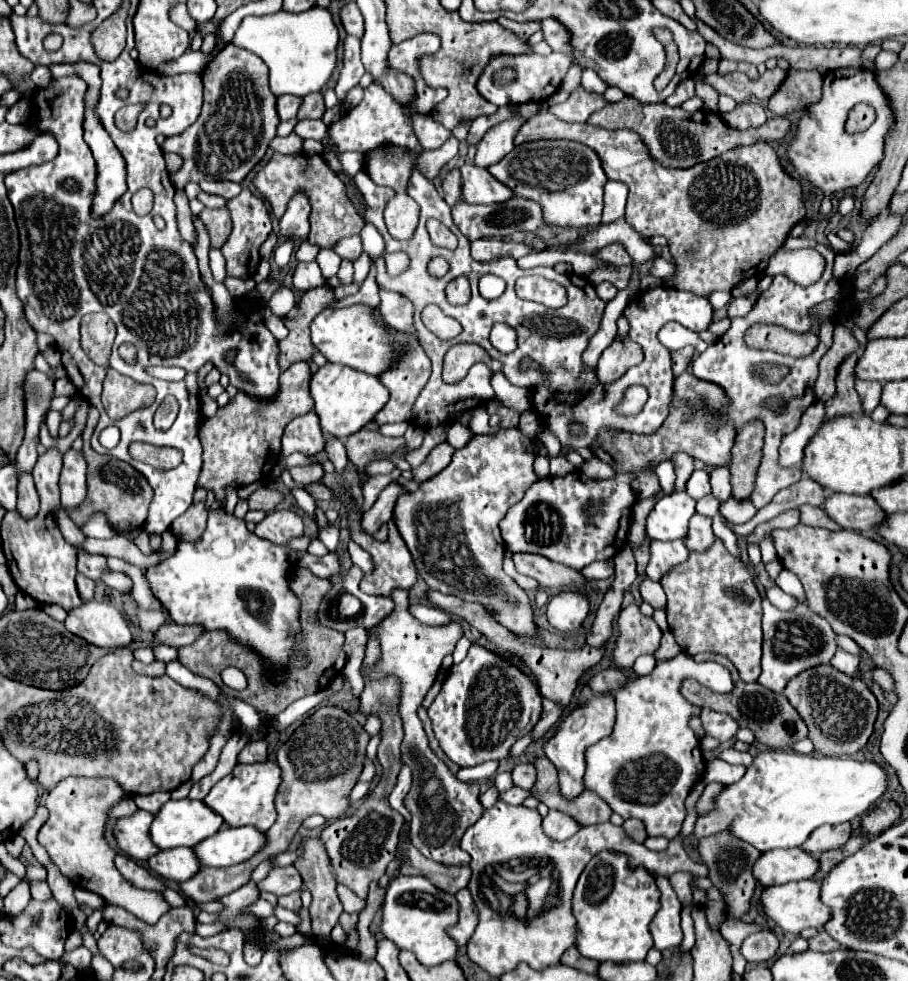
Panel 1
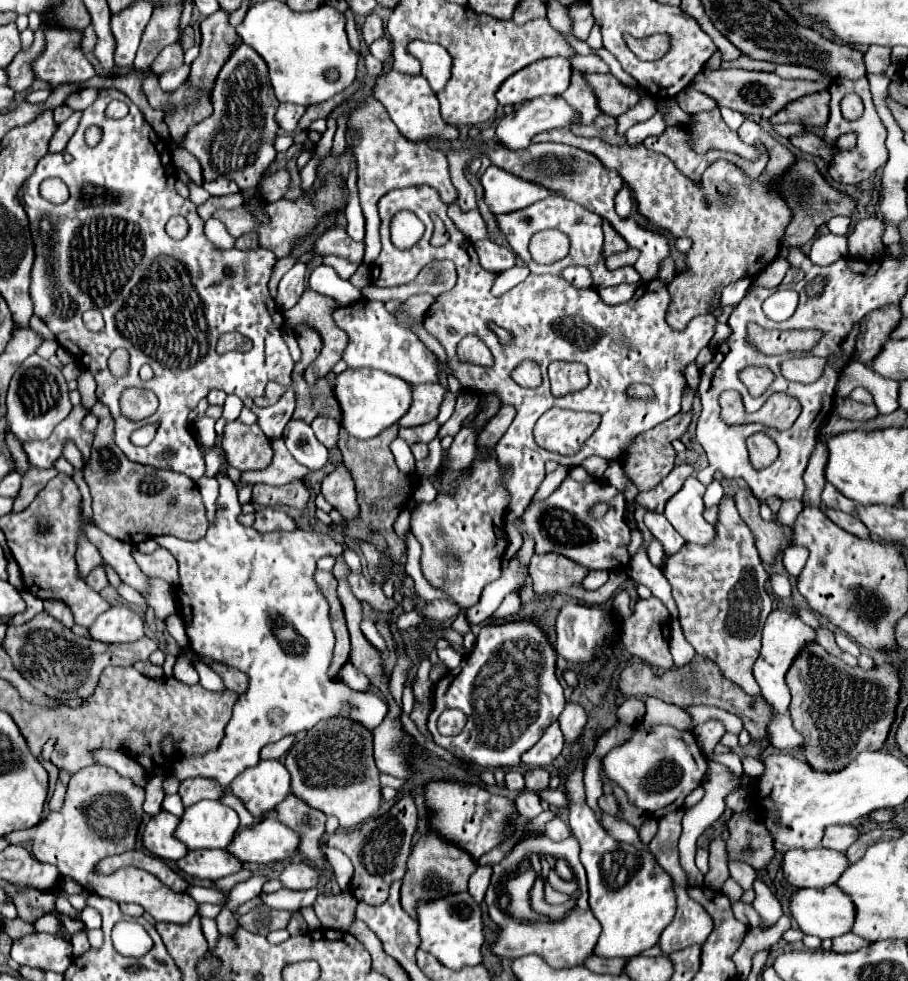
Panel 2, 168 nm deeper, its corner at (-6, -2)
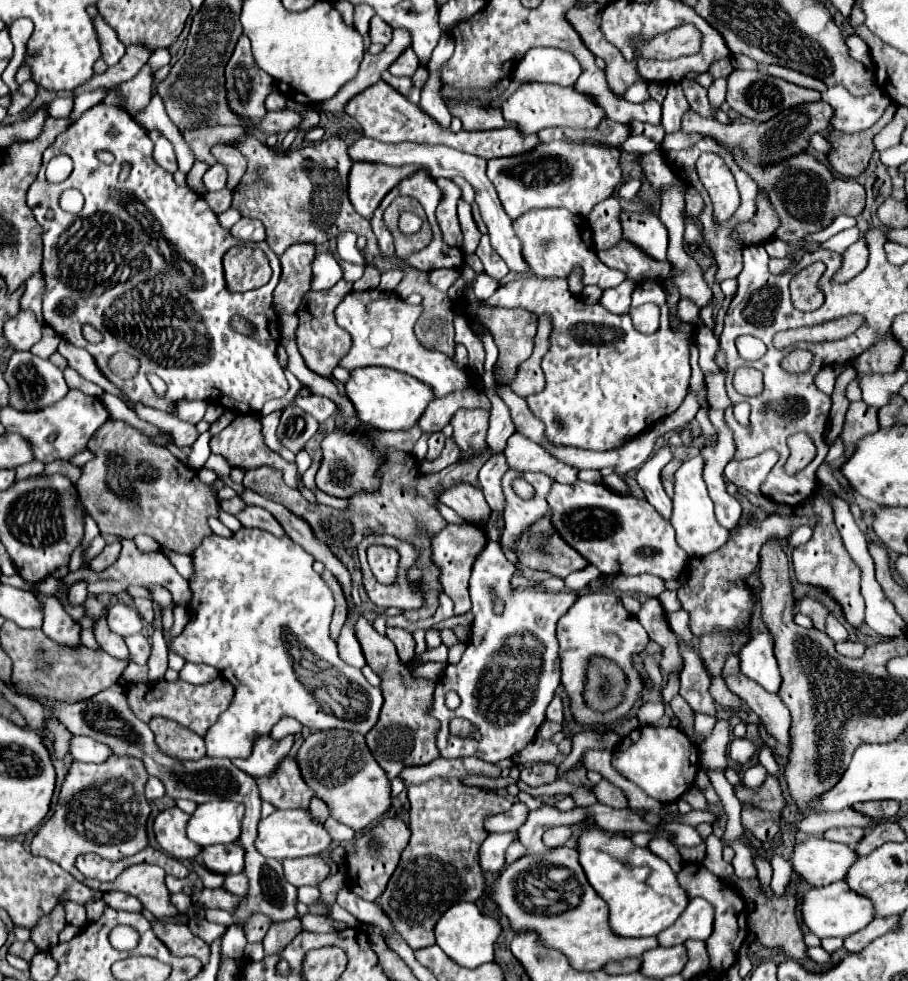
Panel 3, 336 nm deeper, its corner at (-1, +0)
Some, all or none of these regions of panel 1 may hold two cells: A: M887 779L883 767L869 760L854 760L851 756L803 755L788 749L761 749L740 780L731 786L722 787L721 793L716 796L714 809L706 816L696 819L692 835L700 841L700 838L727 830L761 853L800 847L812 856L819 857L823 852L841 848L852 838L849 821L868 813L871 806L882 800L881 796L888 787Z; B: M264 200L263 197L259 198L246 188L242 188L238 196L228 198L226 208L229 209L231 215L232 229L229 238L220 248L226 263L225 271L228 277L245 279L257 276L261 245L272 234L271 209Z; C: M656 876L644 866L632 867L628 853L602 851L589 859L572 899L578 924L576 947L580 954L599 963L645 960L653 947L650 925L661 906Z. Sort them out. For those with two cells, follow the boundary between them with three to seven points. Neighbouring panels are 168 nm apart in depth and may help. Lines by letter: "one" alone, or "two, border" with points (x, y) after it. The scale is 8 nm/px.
A: two, border (848, 821), (819, 825), (801, 846)
B: one
C: one

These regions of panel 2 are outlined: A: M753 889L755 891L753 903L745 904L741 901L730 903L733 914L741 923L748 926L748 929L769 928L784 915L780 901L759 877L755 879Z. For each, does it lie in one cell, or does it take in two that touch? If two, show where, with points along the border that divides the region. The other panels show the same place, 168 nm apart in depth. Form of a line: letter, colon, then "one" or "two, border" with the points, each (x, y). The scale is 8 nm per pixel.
A: two, border (752, 903), (752, 907), (761, 919), (761, 927)

